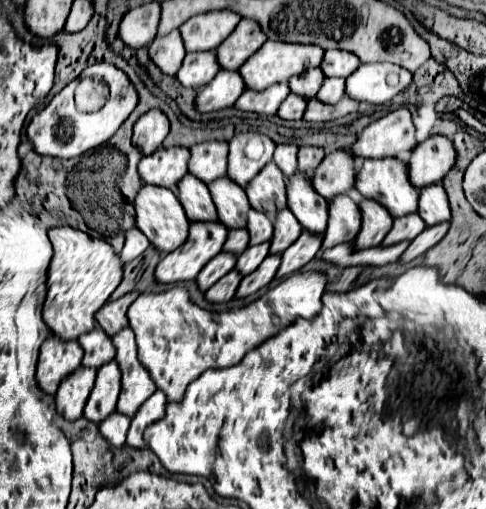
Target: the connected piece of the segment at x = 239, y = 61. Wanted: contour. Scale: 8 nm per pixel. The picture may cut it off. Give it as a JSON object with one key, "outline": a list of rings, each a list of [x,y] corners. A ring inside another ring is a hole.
{"outline":[[[242,19],[238,29],[216,49],[222,69],[240,69],[266,41],[262,27],[254,19]]]}

